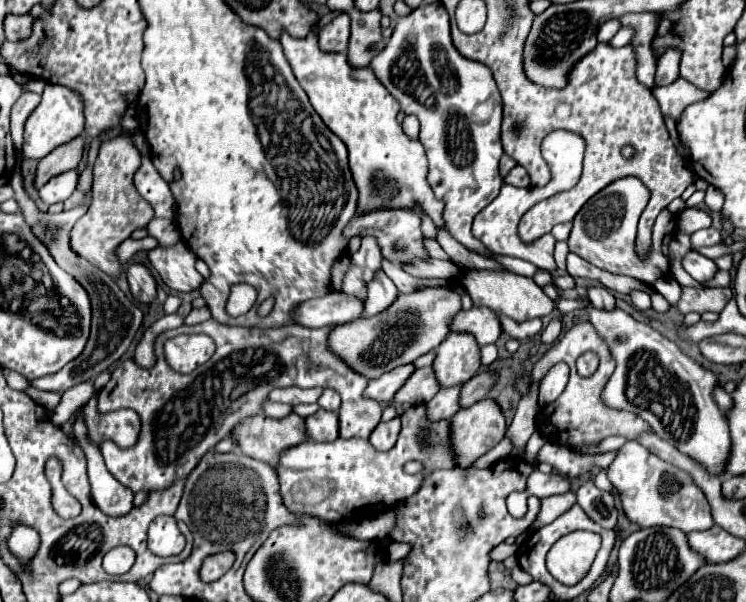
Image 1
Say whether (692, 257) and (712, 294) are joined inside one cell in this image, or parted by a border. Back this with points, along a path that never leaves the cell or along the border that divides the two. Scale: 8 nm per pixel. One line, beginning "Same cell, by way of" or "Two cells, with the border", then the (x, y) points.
Two cells, with the border (703, 283), (706, 283), (708, 282), (708, 280), (711, 280), (716, 275), (716, 272), (718, 272), (719, 269)

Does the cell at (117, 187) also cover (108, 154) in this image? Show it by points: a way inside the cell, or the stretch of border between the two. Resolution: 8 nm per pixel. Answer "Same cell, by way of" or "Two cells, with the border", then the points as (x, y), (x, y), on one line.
Same cell, by way of (114, 185)

